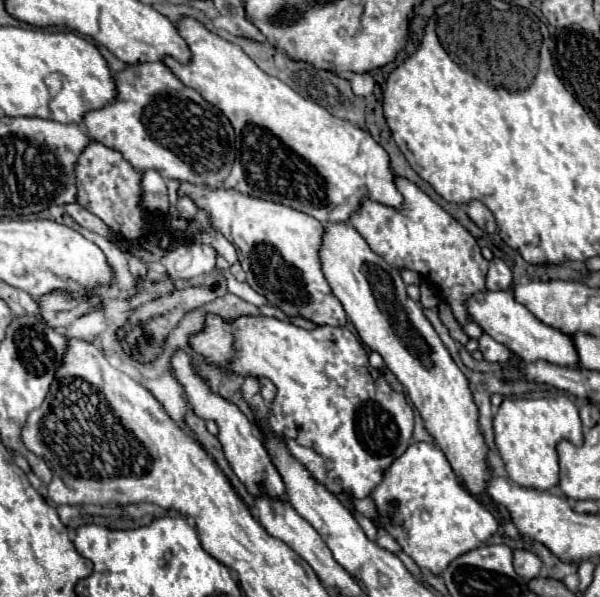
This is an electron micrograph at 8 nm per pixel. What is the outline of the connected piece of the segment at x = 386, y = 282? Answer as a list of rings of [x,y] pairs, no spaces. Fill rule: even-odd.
[[[325,222],[323,230],[325,230],[325,234],[323,234],[321,250],[319,250],[321,270],[325,274],[325,280],[331,286],[333,294],[341,302],[347,318],[353,322],[359,338],[363,340],[365,346],[369,346],[369,350],[379,352],[383,356],[385,366],[405,386],[405,392],[409,394],[413,406],[421,412],[425,428],[433,436],[435,446],[441,448],[443,454],[447,456],[447,460],[451,462],[451,468],[457,474],[457,480],[461,484],[465,484],[471,494],[475,494],[475,496],[483,494],[485,486],[487,486],[487,478],[489,478],[487,446],[485,446],[485,440],[483,440],[479,426],[477,426],[477,406],[473,402],[465,374],[453,362],[453,358],[449,356],[441,338],[433,330],[431,322],[425,318],[421,304],[413,302],[407,296],[399,270],[389,266],[379,254],[375,254],[369,248],[369,244],[365,242],[365,238],[361,238],[361,234],[357,234],[357,230],[349,222]]]

